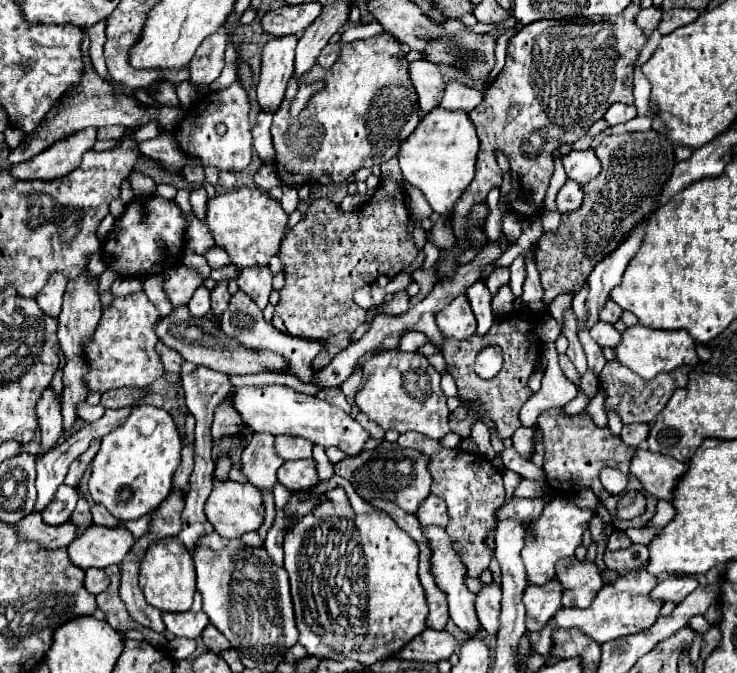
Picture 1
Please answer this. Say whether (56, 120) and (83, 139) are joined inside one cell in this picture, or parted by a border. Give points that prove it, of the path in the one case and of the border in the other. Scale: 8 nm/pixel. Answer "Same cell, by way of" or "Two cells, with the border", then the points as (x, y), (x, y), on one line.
Two cells, with the border (37, 155), (54, 142), (66, 138), (66, 136), (72, 135), (78, 130), (83, 130), (90, 126), (95, 126), (97, 129)

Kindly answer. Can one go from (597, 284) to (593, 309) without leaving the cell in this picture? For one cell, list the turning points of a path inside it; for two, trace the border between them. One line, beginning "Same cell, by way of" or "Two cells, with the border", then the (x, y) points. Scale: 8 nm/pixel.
Same cell, by way of (594, 297)

